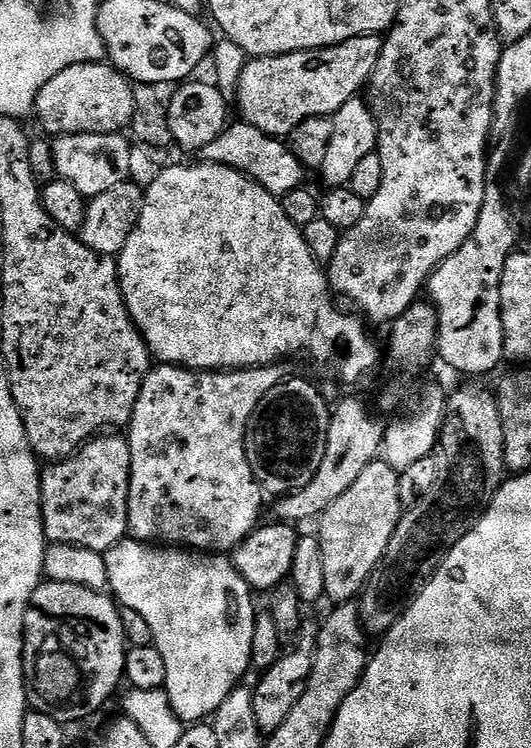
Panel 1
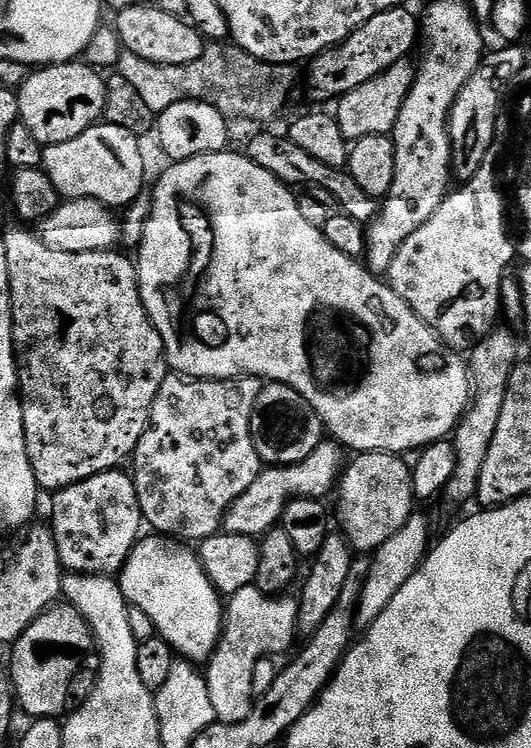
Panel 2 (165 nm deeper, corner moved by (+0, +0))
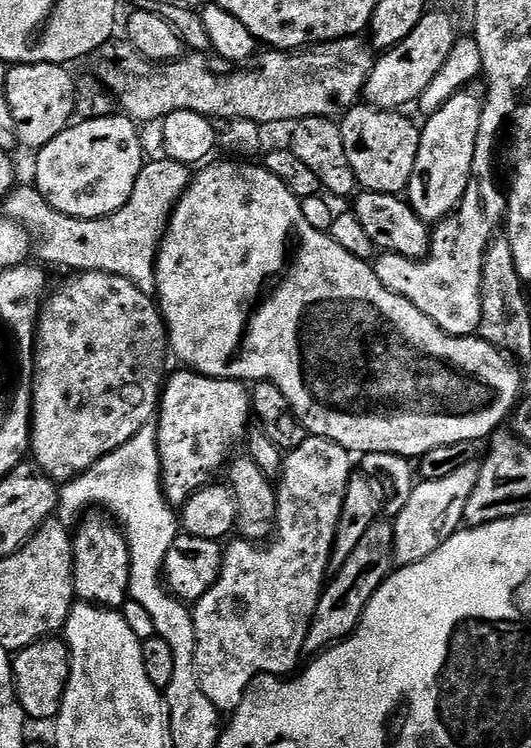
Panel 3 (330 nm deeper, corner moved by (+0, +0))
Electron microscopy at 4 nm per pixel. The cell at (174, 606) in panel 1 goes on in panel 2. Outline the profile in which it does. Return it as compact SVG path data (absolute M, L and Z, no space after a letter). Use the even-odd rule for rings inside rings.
M145 535L132 547L118 583L131 607L141 608L150 614L156 635L172 647L177 657L206 662L220 641L225 605L220 593L205 574L199 555L188 548L191 547L187 543L170 536Z

